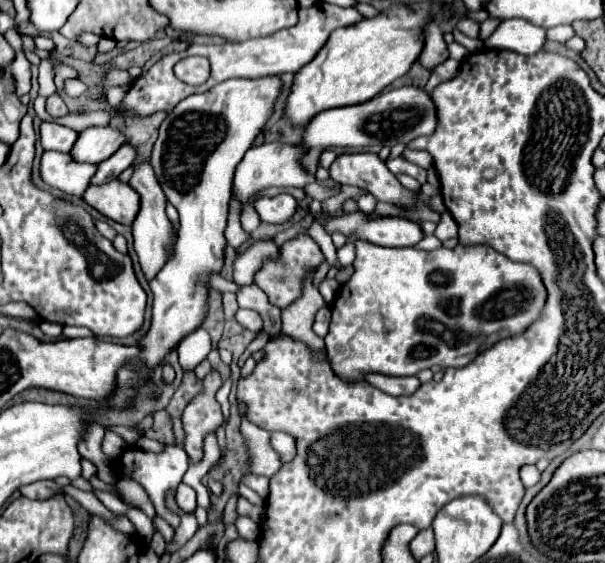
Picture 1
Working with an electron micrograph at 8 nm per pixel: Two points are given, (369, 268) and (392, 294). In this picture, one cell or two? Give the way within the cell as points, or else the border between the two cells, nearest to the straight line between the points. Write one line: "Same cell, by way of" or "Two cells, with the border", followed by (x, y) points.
Same cell, by way of (380, 281)

